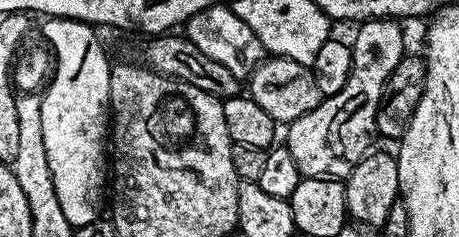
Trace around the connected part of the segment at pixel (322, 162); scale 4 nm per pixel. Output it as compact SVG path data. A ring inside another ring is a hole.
M392 18L363 21L359 25L360 33L357 34L356 41L351 41L350 44L352 69L350 78L346 78L346 86L342 86L342 90L338 90L338 94L323 97L317 108L302 114L302 118L293 120L291 124L287 125L286 147L290 150L290 154L294 154L294 162L298 166L301 177L347 178L354 170L354 166L358 166L358 162L362 162L362 158L368 155L373 147L372 139L376 140L378 136L376 115L378 114L379 99L382 98L387 80L391 78L391 72L406 55L404 32L396 24L399 23Z

